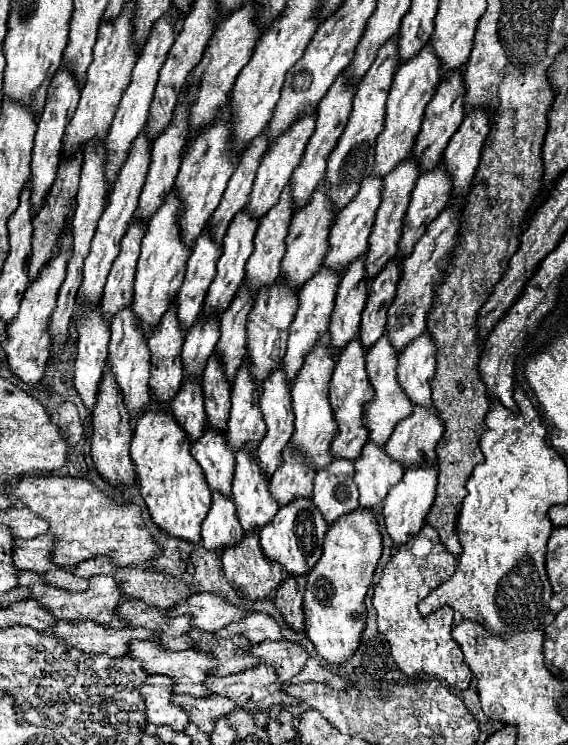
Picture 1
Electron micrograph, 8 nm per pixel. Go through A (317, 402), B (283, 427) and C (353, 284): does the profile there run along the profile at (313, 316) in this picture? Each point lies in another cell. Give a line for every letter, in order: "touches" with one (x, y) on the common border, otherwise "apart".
A: touches (304, 359)
B: touches (285, 373)
C: touches (333, 306)

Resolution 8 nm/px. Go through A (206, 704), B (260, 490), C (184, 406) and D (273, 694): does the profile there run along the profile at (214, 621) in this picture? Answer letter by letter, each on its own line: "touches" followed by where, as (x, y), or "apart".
A: apart
B: apart
C: apart
D: apart

